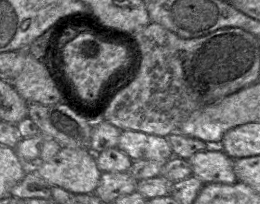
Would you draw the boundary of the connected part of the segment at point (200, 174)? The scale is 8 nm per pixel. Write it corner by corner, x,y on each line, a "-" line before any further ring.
221,144
219,147
195,153
188,159
188,162
192,175
204,184
234,184
237,182
233,170
233,159
222,151

